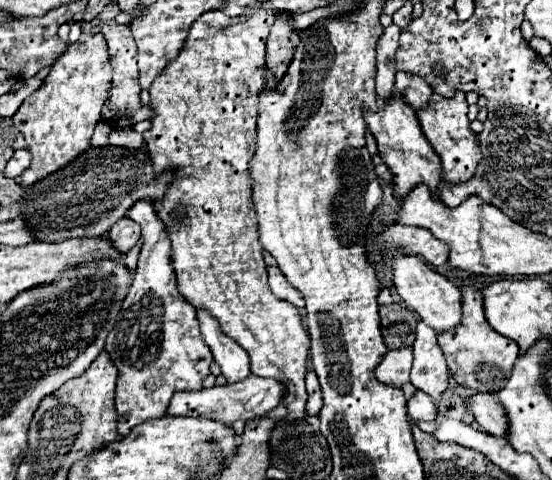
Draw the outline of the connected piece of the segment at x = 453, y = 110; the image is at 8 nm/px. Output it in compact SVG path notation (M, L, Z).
M457 91L455 97L451 97L451 99L433 93L429 97L427 107L417 111L425 137L433 145L435 153L441 157L443 181L447 181L447 183L461 183L465 179L471 179L473 171L477 169L477 163L481 161L481 147L477 147L477 135L469 129L467 107L469 105L465 101L465 93Z

